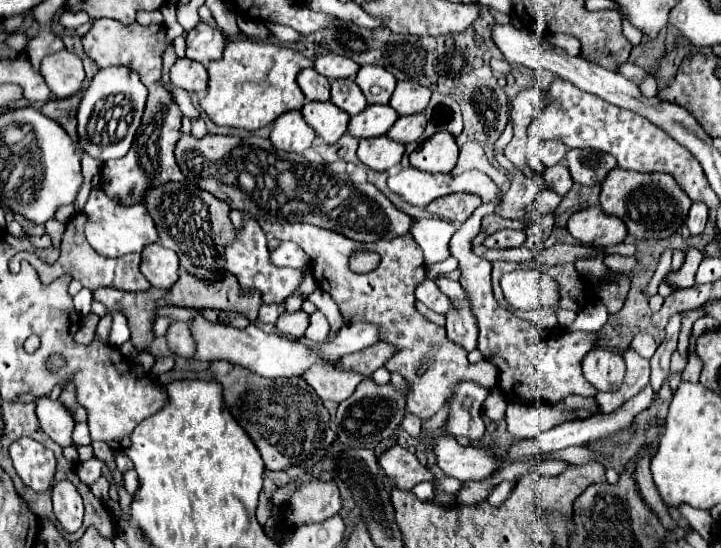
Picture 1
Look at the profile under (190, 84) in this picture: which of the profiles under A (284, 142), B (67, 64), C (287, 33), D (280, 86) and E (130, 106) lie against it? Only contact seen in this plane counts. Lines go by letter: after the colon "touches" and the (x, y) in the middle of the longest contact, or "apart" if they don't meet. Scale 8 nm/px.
A: apart
B: apart
C: apart
D: touches (207, 82)
E: apart

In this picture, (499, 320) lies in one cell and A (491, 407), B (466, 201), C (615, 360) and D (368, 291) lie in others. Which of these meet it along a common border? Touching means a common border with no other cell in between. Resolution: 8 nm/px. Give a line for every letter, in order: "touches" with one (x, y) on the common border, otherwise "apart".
A: touches (504, 393)
B: touches (472, 213)
C: touches (582, 370)
D: touches (496, 368)

